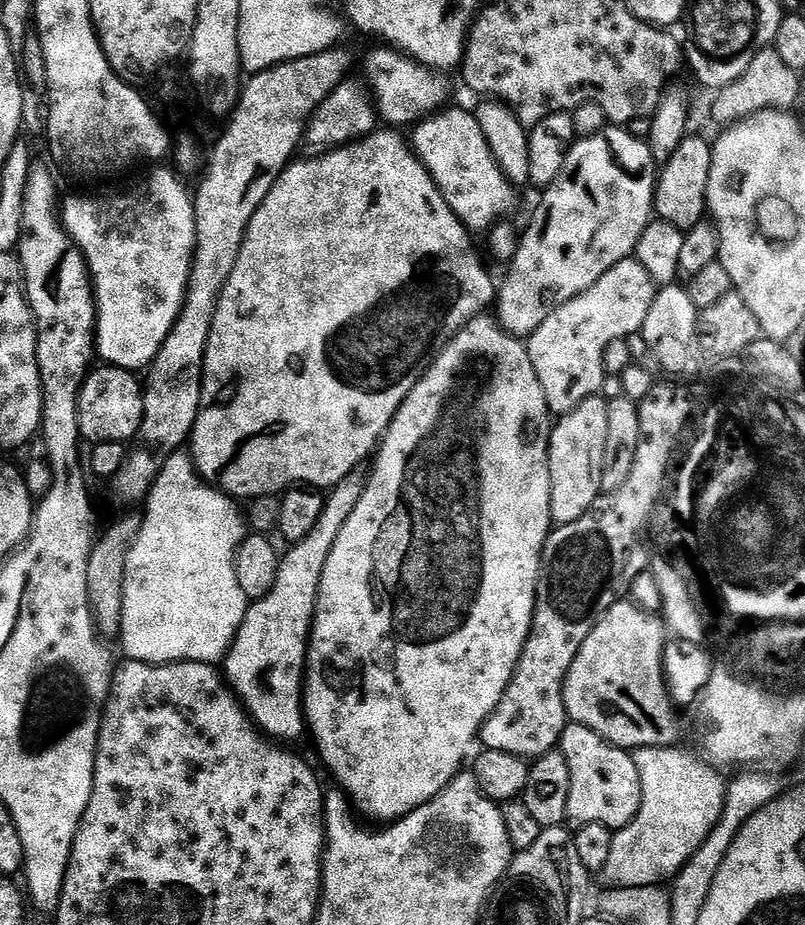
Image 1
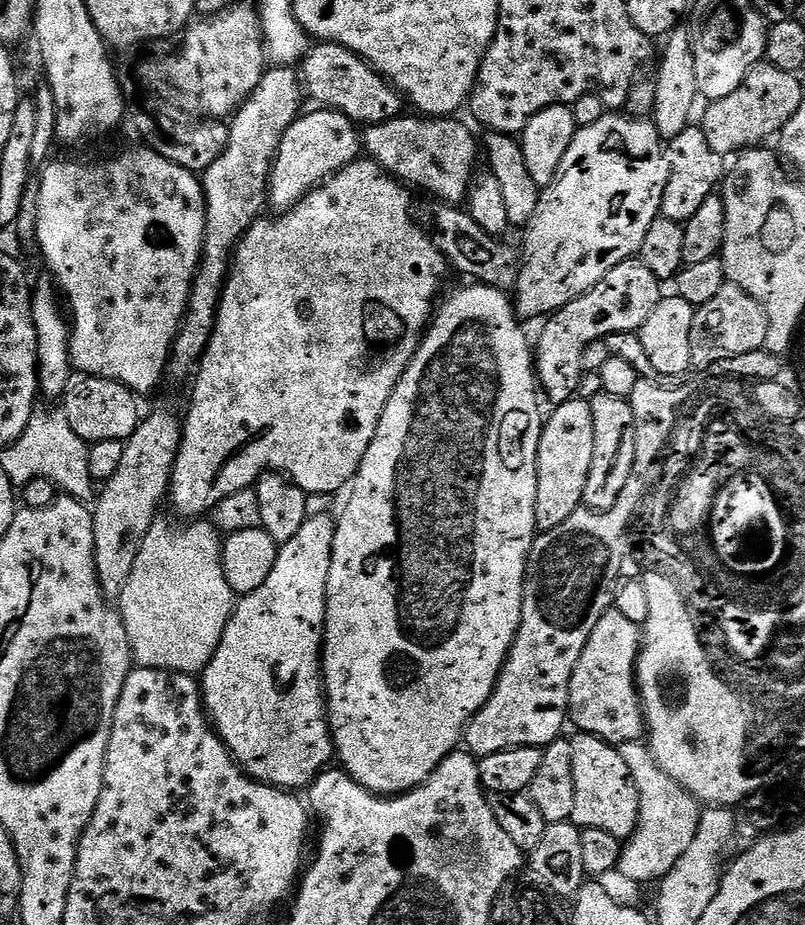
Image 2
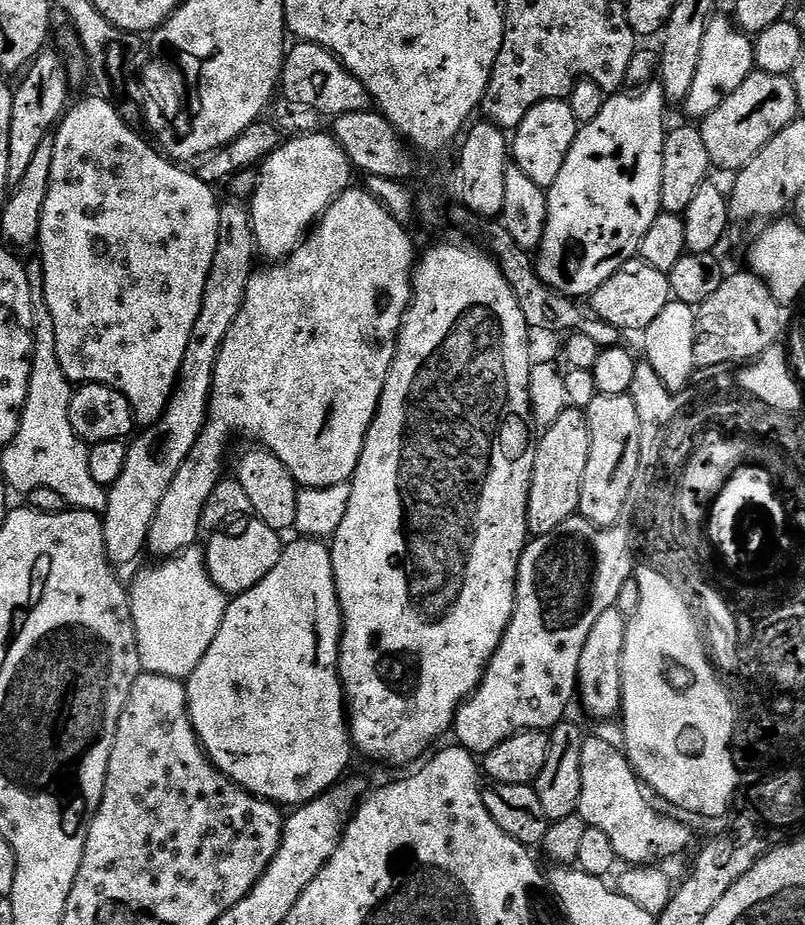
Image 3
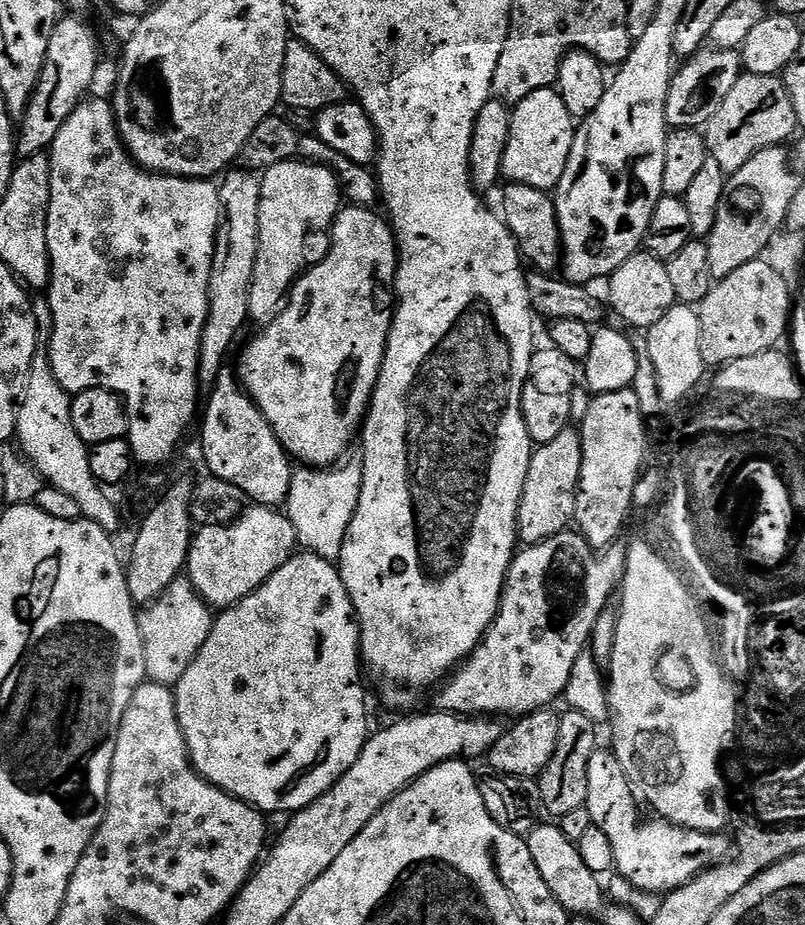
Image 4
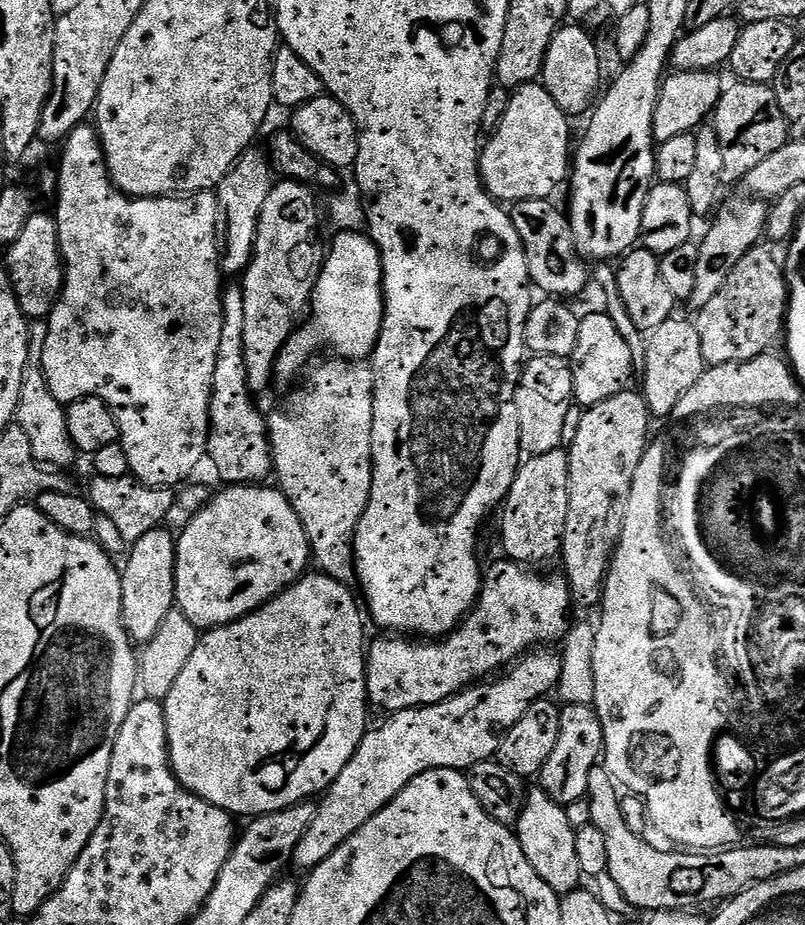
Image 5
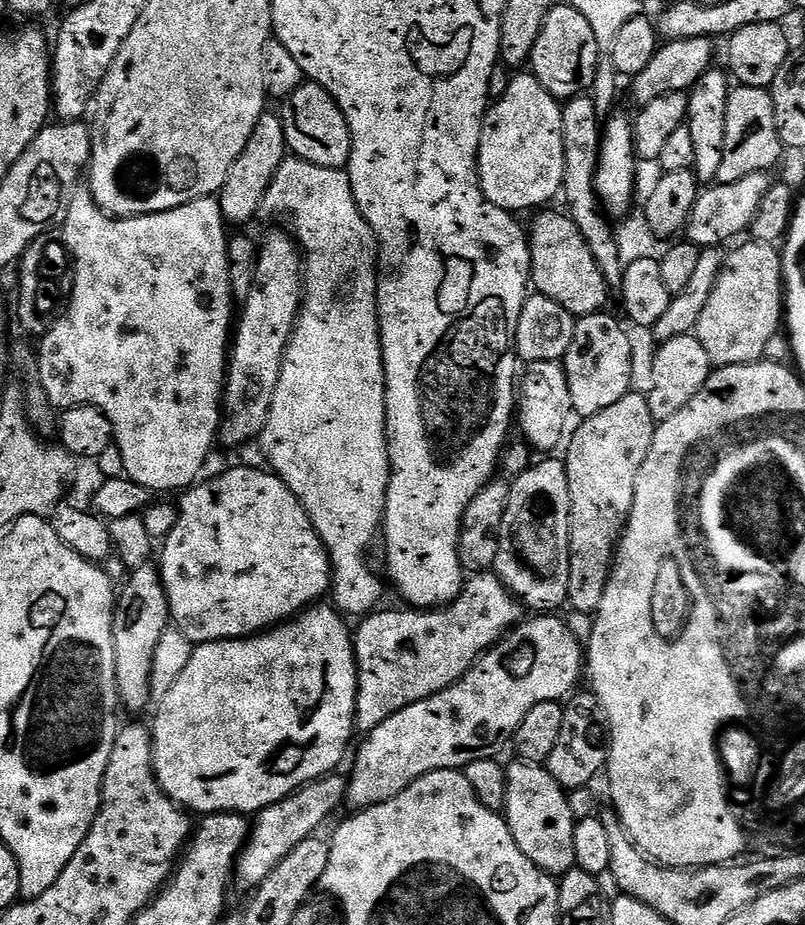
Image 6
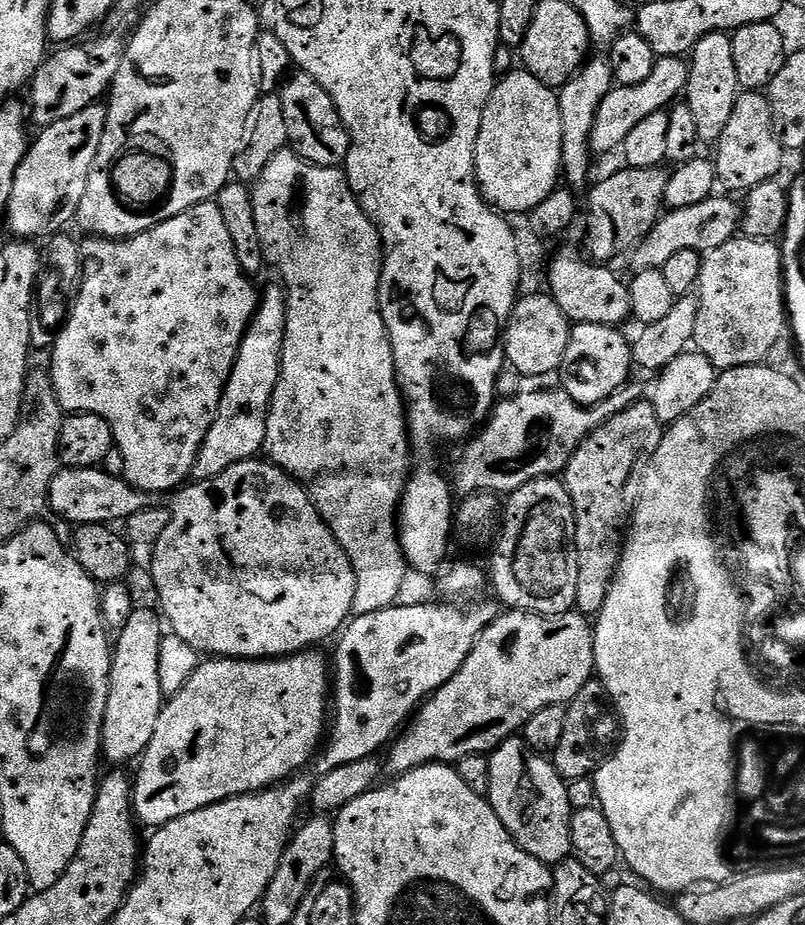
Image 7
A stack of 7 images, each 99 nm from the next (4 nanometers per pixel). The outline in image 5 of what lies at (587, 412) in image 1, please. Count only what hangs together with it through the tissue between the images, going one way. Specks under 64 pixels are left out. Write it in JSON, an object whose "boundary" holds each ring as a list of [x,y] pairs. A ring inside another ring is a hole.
{"boundary":[[[563,447],[549,453],[529,455],[516,471],[514,482],[505,498],[500,516],[500,540],[504,543],[503,555],[517,564],[540,566],[543,560],[561,555],[568,513],[568,483],[570,466]]]}

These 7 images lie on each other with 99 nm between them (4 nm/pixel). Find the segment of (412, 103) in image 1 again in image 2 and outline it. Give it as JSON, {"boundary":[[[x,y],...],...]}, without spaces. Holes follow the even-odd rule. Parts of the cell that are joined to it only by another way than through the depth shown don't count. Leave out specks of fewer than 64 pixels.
{"boundary":[[[320,42],[309,47],[308,55],[299,61],[298,71],[307,99],[312,99],[313,105],[346,114],[357,126],[385,124],[405,111],[406,104],[401,93],[372,65],[341,44]]]}

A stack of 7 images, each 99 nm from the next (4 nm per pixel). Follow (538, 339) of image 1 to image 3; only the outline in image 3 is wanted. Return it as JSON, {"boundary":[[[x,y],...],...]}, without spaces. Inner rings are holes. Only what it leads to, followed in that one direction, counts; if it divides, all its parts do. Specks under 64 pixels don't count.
{"boundary":[[[637,258],[622,265],[597,292],[593,292],[590,303],[596,319],[610,322],[610,326],[621,330],[627,328],[643,330],[650,326],[650,322],[654,322],[654,318],[658,318],[658,314],[662,314],[662,310],[666,310],[672,299],[668,273],[654,270],[654,266]]]}

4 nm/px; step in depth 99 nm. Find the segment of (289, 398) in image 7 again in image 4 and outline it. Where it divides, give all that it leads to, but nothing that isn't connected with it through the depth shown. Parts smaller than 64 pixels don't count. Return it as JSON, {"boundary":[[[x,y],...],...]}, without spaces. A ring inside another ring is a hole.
{"boundary":[[[359,459],[349,464],[337,463],[327,468],[300,466],[292,473],[286,515],[294,526],[299,547],[323,560],[339,561],[346,530],[358,510],[362,490],[363,463]]]}

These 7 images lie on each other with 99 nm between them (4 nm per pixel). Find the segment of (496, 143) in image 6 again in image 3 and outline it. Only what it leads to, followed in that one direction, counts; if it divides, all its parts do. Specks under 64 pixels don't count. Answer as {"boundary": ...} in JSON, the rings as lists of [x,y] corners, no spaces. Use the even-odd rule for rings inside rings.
{"boundary":[[[547,100],[538,102],[526,118],[514,130],[510,140],[510,156],[515,167],[530,178],[530,182],[538,182],[542,189],[550,189],[558,182],[558,173],[562,170],[562,162],[566,162],[566,154],[570,154],[570,146],[574,146],[574,138],[578,125],[574,118],[574,110],[570,110],[567,100]]]}

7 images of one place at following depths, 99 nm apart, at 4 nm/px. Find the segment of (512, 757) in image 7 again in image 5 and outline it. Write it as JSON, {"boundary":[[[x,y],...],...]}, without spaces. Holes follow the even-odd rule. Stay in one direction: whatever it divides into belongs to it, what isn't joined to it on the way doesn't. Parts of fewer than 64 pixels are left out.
{"boundary":[[[539,786],[533,787],[533,792],[531,789],[527,793],[520,821],[514,825],[514,831],[516,839],[522,846],[522,854],[526,854],[526,862],[530,862],[530,866],[534,866],[534,870],[538,870],[538,878],[542,878],[546,882],[546,886],[550,886],[550,890],[556,892],[557,897],[562,898],[566,893],[575,892],[581,887],[582,873],[578,866],[578,853],[574,846],[576,829],[570,826],[570,818],[566,818],[565,805],[553,802]]]}

